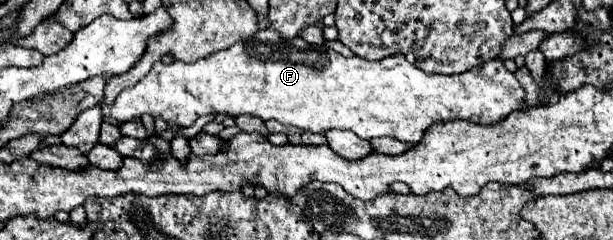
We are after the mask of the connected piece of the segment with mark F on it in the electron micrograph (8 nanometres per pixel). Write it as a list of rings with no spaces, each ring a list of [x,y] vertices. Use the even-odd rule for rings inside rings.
[[[271,27],[261,29],[249,41],[239,41],[237,45],[231,45],[229,49],[217,51],[195,63],[173,61],[165,65],[157,61],[137,85],[123,89],[113,105],[103,103],[103,89],[107,81],[109,77],[93,77],[91,81],[83,81],[79,87],[63,89],[61,93],[77,93],[77,89],[85,89],[87,97],[81,101],[79,111],[93,105],[103,105],[103,115],[113,117],[121,123],[147,113],[151,117],[163,117],[167,123],[189,127],[195,123],[197,117],[209,113],[225,113],[231,117],[247,113],[263,121],[275,119],[283,125],[293,125],[313,133],[323,133],[329,129],[345,129],[357,133],[361,139],[367,141],[375,137],[393,137],[409,145],[417,145],[423,133],[435,123],[447,123],[451,119],[491,123],[491,121],[501,121],[513,111],[521,111],[525,105],[523,87],[519,85],[515,75],[505,69],[503,61],[497,59],[491,59],[483,63],[483,67],[465,71],[461,75],[439,75],[417,69],[401,53],[373,63],[357,55],[347,59],[325,45],[309,45],[301,37],[283,39]]]

